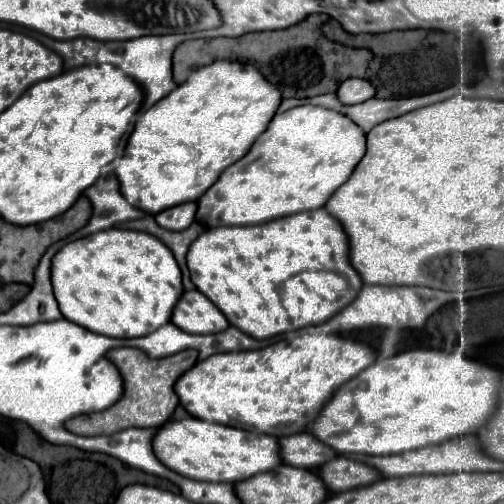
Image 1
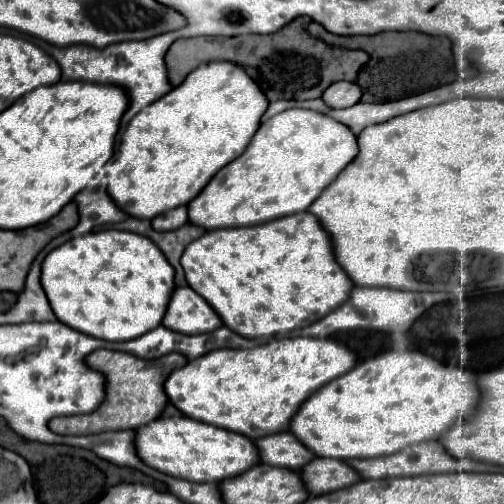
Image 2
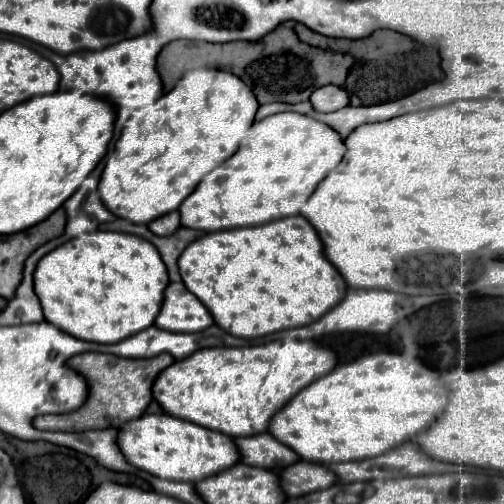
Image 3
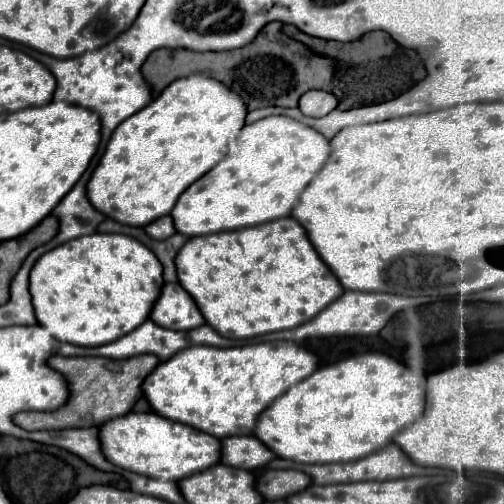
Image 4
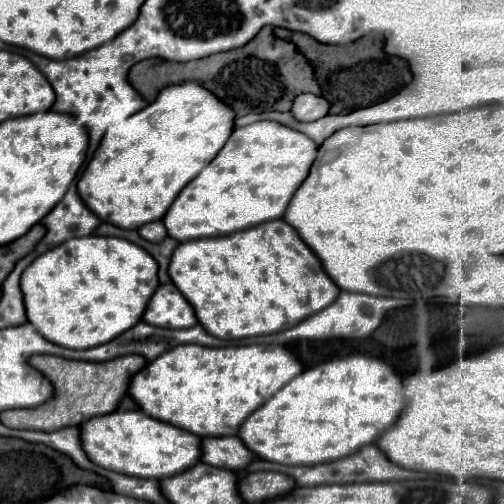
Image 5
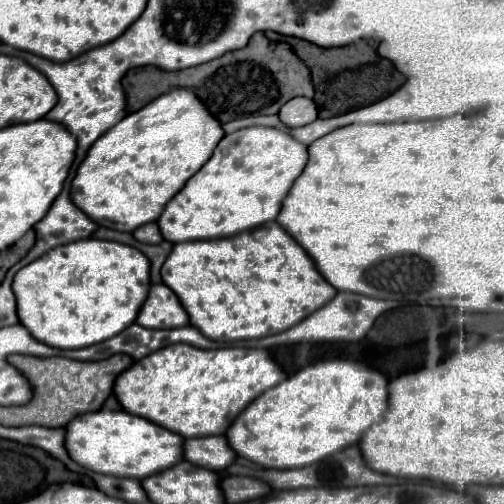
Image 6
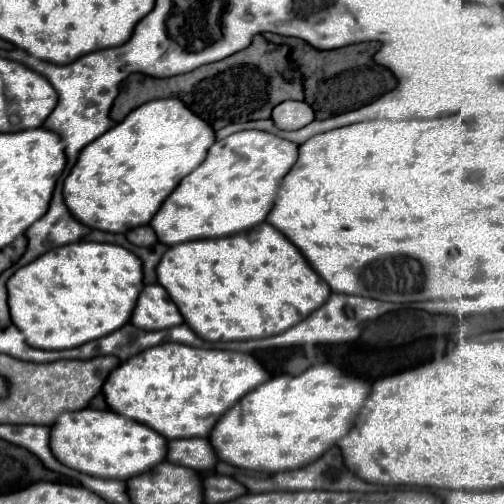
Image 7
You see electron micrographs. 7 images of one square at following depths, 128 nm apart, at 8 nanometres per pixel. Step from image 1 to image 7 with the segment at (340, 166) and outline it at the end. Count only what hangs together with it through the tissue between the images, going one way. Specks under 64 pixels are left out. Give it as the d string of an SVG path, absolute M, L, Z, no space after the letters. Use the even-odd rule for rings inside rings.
M242 130L230 134L228 138L212 144L206 160L178 184L172 196L168 196L168 200L162 204L160 212L156 212L150 226L154 228L158 240L168 246L196 238L222 238L250 230L252 226L262 224L270 214L280 182L286 176L286 172L292 170L296 160L298 160L298 146L276 134L262 130Z

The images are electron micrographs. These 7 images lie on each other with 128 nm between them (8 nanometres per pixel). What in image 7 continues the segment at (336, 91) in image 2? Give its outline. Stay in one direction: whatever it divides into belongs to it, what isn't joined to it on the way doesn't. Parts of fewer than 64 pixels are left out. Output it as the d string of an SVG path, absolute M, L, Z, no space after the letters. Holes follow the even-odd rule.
M288 100L272 110L272 120L280 130L298 130L314 120L314 110L306 102Z

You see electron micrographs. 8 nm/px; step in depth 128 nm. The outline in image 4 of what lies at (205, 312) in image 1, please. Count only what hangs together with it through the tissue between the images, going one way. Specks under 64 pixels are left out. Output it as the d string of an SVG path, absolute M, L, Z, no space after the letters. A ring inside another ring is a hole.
M178 282L176 284L166 284L162 288L162 294L156 300L156 308L152 308L152 316L150 318L156 324L160 324L162 328L174 328L174 326L178 326L178 330L182 330L182 332L190 332L190 330L206 324L206 320L200 314L200 310L198 310L196 302L192 300L192 296L188 296L188 292Z

